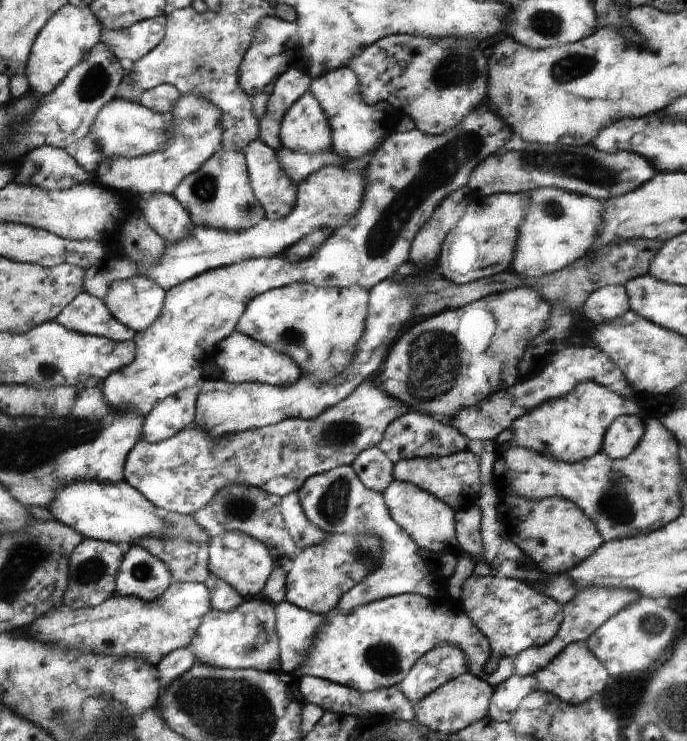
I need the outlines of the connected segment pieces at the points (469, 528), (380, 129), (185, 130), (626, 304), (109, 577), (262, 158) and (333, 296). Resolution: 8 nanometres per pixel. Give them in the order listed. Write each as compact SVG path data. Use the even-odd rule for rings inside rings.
M479 504L468 510L457 511L455 513L458 519L458 541L461 552L472 556L474 562L482 561L483 538L482 522L483 509Z
M342 67L313 78L309 91L323 107L334 134L334 150L344 158L358 159L376 148L376 143L384 140L395 131L400 117L395 108L384 104L367 104L363 100L363 84L352 68Z
M181 94L174 111L169 112L172 120L176 120L176 136L168 148L151 155L128 158L105 158L98 167L98 178L105 188L110 190L126 190L138 195L171 194L188 176L194 175L207 163L207 160L222 146L223 112L204 96Z
M622 285L599 288L582 306L584 318L596 325L620 319L630 310L630 297Z
M83 539L75 548L70 560L70 582L63 598L68 608L78 610L84 607L99 606L116 594L115 578L123 559L123 547L108 541Z
M255 140L245 150L251 187L270 220L286 219L295 208L296 186L284 172L278 153L263 140Z
M296 282L256 296L240 316L238 328L246 336L275 347L278 352L291 356L299 364L304 375L314 376L322 384L338 380L347 371L357 355L359 343L367 332L370 292L362 286L350 288L318 287L310 283Z

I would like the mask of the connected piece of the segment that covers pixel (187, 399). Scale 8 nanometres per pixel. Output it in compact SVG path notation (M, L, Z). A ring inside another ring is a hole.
M198 386L184 388L178 394L161 400L151 414L144 417L143 439L152 444L164 442L184 428L190 428L194 422L198 390Z

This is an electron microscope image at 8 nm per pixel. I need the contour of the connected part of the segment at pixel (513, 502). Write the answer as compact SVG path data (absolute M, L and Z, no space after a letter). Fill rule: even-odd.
M509 494L500 497L497 505L497 520L503 531L501 538L514 542L524 556L549 578L578 567L583 560L599 550L604 540L598 526L571 500L558 497L536 500Z

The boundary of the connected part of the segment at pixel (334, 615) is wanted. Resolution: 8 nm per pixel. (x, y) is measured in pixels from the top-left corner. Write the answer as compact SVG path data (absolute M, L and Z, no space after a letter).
M404 593L403 595L388 597L379 601L355 608L352 612L332 611L324 615L324 622L320 626L323 630L316 636L315 646L311 648L307 663L300 668L300 674L320 677L360 692L372 692L381 688L396 687L407 678L411 668L420 658L442 644L456 645L467 653L470 672L484 680L492 687L506 683L515 674L515 664L512 657L500 658L496 670L491 674L484 671L484 665L491 657L491 648L486 636L465 612L457 599L443 597L440 600Z

